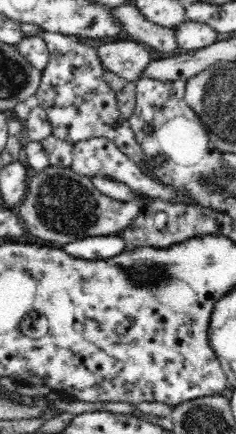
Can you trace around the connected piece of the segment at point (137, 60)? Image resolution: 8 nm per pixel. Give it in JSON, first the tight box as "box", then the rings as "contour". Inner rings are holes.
{"box":[96,38,151,81],"contour":[[[128,38],[105,42],[96,50],[104,69],[118,74],[126,81],[136,81],[139,73],[151,61],[143,44]]]}

